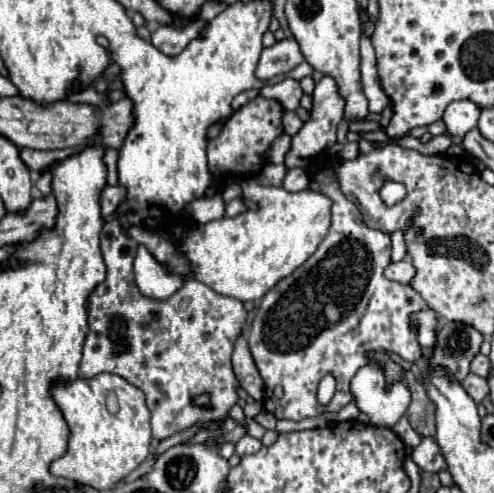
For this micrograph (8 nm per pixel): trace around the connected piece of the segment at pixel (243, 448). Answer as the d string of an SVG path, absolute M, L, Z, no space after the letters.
M244 434L238 442L236 442L236 454L238 456L246 456L246 454L254 454L254 452L258 452L262 448L262 444L260 444L260 440L256 440L256 438L252 438L250 434Z

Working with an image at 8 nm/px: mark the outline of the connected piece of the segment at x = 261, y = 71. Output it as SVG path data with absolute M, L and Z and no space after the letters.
M296 40L276 42L274 46L262 50L262 56L256 68L256 78L258 80L276 80L288 74L292 68L296 68L302 60L304 56Z

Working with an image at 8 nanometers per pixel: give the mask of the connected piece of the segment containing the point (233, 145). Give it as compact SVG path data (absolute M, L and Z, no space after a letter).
M258 96L256 100L248 102L240 110L236 110L224 124L222 132L208 142L208 164L212 174L212 184L206 190L206 196L218 194L222 188L228 186L228 180L244 180L252 178L262 170L264 154L270 148L270 144L282 134L282 116L284 108L278 100L266 100Z

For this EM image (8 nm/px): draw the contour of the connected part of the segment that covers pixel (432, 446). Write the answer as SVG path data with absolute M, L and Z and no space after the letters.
M424 438L412 452L412 460L418 464L420 470L424 472L442 472L446 470L446 462L444 456L440 454L440 448L436 444L436 440L432 438Z

